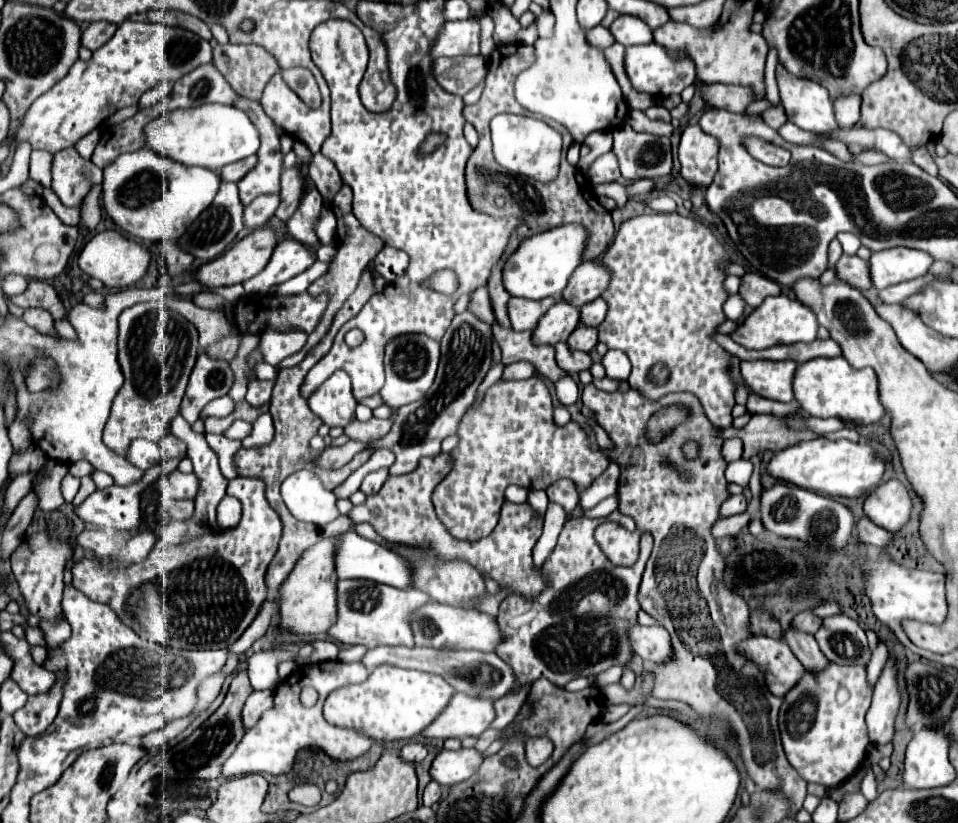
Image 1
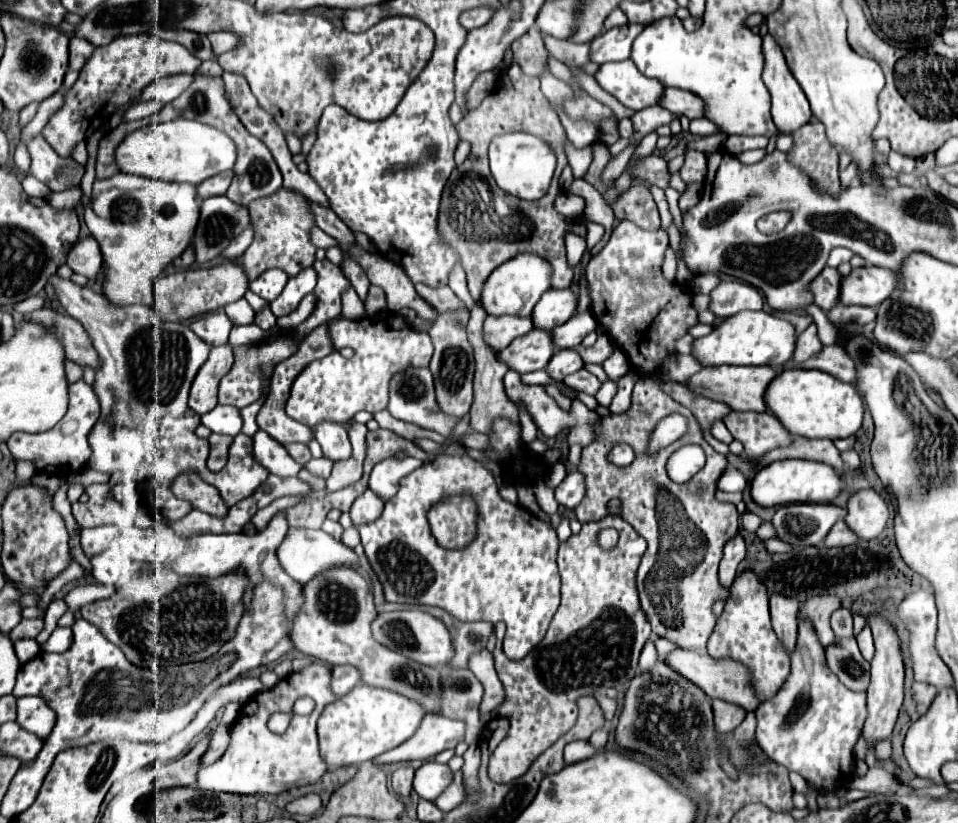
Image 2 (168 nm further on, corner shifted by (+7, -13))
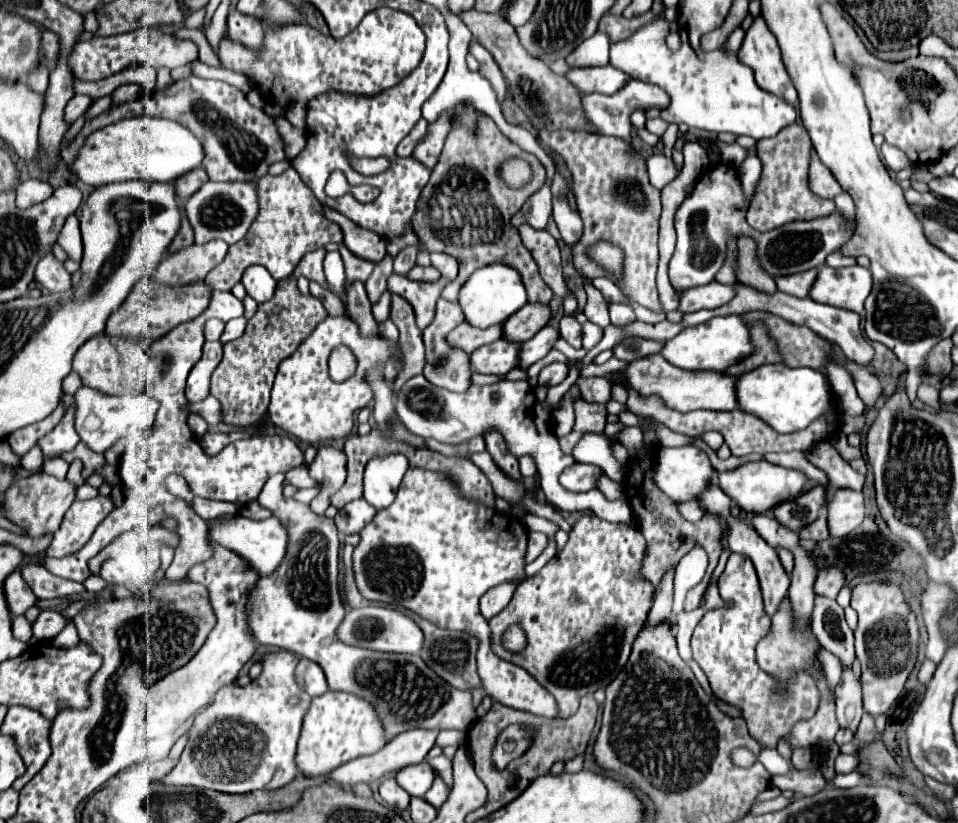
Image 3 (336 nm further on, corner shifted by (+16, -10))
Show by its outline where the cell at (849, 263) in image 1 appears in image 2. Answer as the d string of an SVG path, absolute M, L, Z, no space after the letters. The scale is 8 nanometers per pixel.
M825 267L813 281L815 305L819 305L823 311L831 311L833 307L837 307L841 299L841 279L843 275L837 269Z

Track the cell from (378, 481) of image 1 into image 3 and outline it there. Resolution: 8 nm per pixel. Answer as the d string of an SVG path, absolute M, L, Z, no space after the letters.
M364 498L348 502L344 508L338 510L334 522L338 526L338 532L342 534L358 534L360 528L364 528L372 518L376 516L376 508L372 508Z

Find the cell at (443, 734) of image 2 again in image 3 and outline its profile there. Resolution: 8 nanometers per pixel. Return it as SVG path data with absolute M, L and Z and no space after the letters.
M416 728L416 730L402 732L402 734L398 734L392 742L388 742L384 748L380 748L378 752L374 752L372 756L364 756L364 758L360 758L360 760L352 760L352 762L348 762L348 764L344 764L344 766L328 772L328 774L326 774L326 776L328 776L328 782L334 782L336 786L342 786L342 788L356 786L356 784L360 784L360 782L372 784L372 782L384 778L386 774L398 772L398 770L404 768L404 766L420 764L420 762L426 758L428 750L434 746L436 736L438 736L438 730L424 730L424 728L422 728L422 730Z

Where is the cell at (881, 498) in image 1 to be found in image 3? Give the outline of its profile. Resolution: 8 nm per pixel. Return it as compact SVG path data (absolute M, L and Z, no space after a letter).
M836 490L828 502L828 530L830 536L846 536L864 520L862 492Z

